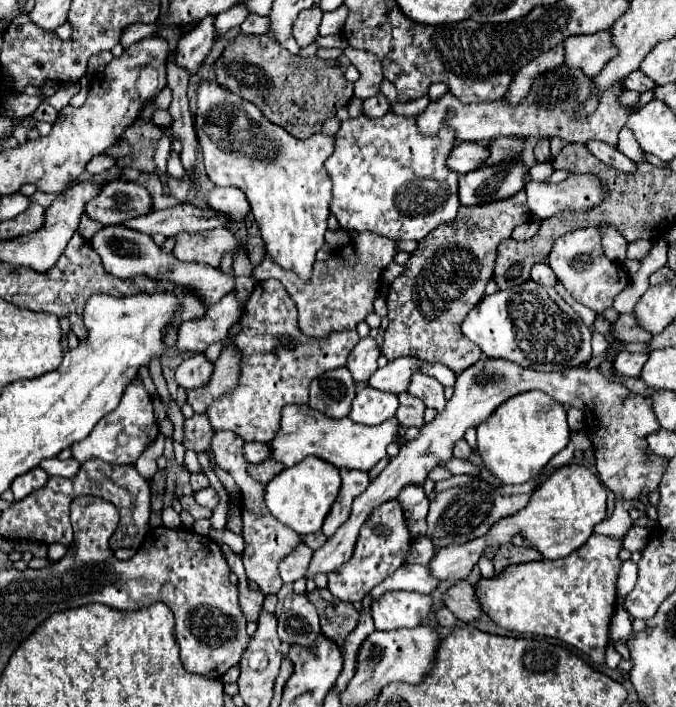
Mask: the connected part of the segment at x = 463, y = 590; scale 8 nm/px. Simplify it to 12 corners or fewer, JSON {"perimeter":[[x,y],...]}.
{"perimeter":[[459,581],[447,591],[445,607],[461,621],[483,613],[475,585]]}

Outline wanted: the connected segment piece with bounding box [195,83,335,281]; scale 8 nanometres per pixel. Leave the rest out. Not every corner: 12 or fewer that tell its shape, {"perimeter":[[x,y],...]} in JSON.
{"perimeter":[[201,83],[205,171],[251,203],[265,255],[309,281],[335,137],[305,141]]}

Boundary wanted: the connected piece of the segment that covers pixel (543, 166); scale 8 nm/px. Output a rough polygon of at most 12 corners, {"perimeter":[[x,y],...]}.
{"perimeter":[[535,163],[529,169],[533,181],[543,181],[553,173],[551,163]]}

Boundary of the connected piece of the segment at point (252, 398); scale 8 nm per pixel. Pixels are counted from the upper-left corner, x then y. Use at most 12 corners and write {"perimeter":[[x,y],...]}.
{"perimeter":[[261,281],[233,339],[239,381],[215,431],[269,443],[281,409],[345,367],[357,331],[309,339],[281,281]]}

